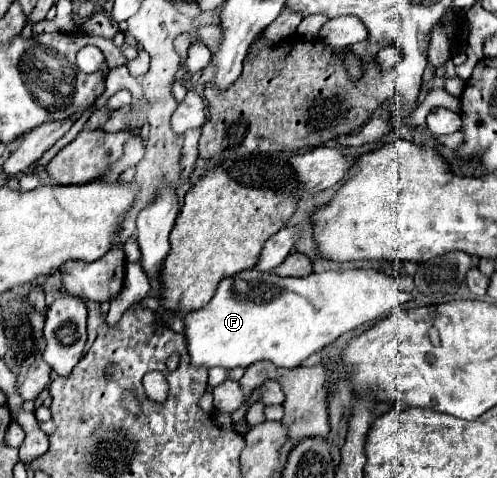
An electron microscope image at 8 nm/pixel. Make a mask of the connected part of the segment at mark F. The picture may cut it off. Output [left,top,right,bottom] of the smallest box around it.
[186,269,414,367]

